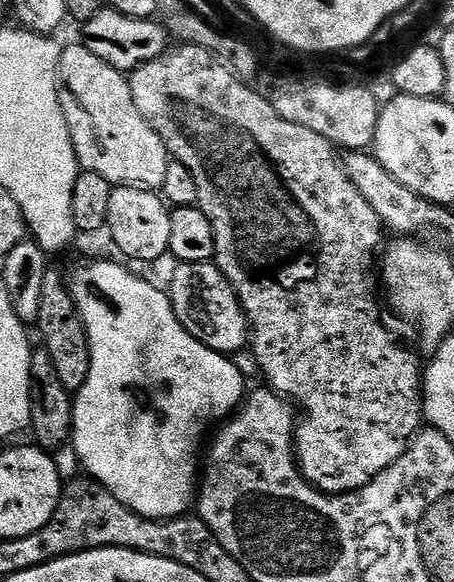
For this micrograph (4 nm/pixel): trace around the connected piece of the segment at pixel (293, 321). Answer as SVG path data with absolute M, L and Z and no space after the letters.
M181 44L176 48L143 64L128 75L135 108L139 108L139 116L143 116L143 120L147 120L151 128L155 128L155 132L169 149L170 159L183 164L183 168L191 172L195 188L199 188L196 207L203 212L203 216L207 216L207 220L211 220L211 232L215 232L213 262L231 284L247 316L251 327L251 351L257 357L257 366L261 369L262 376L269 381L266 382L268 389L288 400L300 413L301 410L305 413L305 419L302 422L300 419L295 426L295 449L301 474L315 489L322 490L325 494L350 494L371 484L371 480L375 480L379 472L391 468L391 464L395 464L395 460L399 460L399 456L409 450L409 445L423 426L422 363L417 363L416 356L389 335L388 328L381 323L381 310L377 307L376 296L373 295L375 267L383 250L381 221L379 216L375 216L371 204L363 200L359 188L351 184L333 143L319 136L319 132L303 128L303 124L291 124L291 120L283 120L270 99L268 102L263 95L253 91L252 85L239 81L236 74L213 54L208 54L198 46Z

